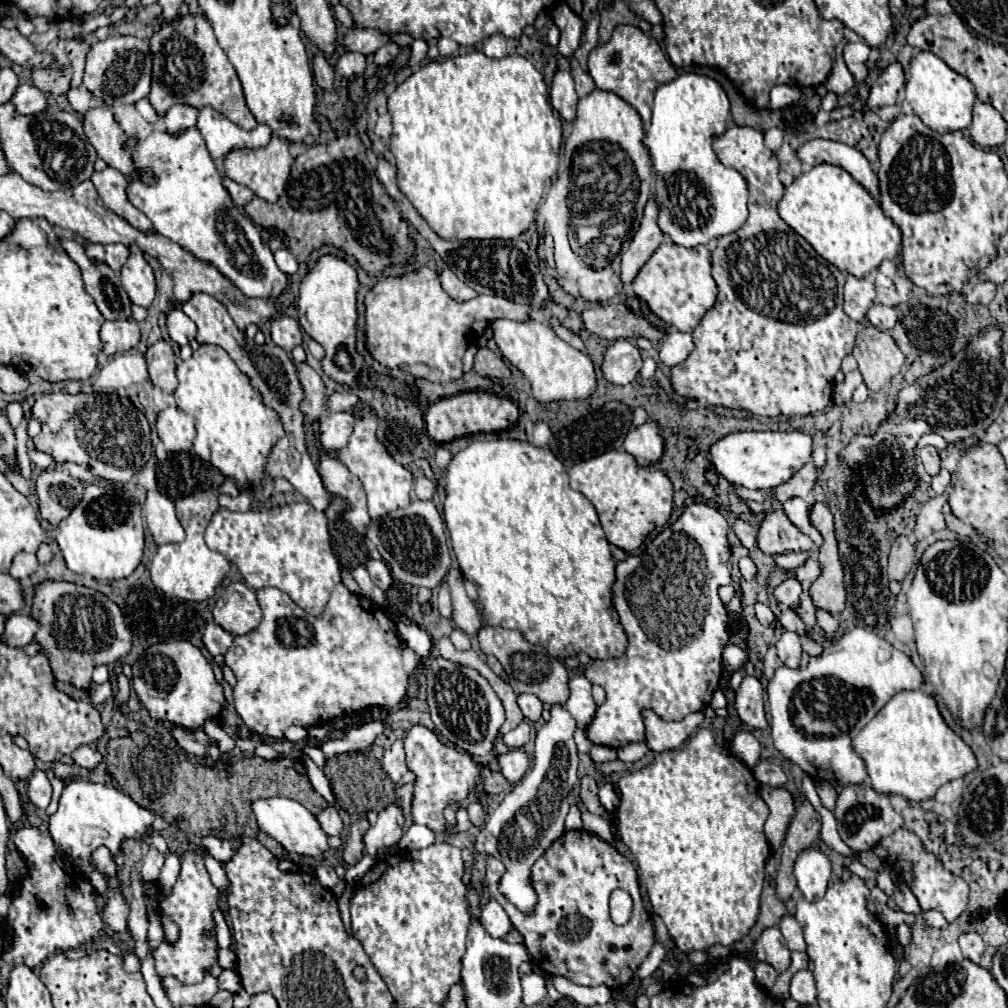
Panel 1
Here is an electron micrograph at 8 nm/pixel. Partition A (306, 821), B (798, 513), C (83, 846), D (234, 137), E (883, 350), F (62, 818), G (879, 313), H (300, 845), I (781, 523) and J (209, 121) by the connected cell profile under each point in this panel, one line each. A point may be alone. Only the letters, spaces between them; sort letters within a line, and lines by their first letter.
A H
B
C F
D J
E
G
I

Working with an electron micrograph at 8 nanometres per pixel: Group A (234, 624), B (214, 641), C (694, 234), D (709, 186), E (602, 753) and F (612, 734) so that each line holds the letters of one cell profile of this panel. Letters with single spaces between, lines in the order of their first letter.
A
B
C D
E
F

